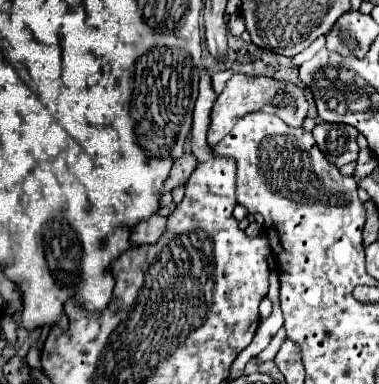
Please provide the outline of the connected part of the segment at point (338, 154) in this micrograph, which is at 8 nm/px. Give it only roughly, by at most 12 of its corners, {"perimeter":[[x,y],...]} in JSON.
{"perimeter":[[318,123],[314,139],[338,167],[358,159],[358,129]]}

